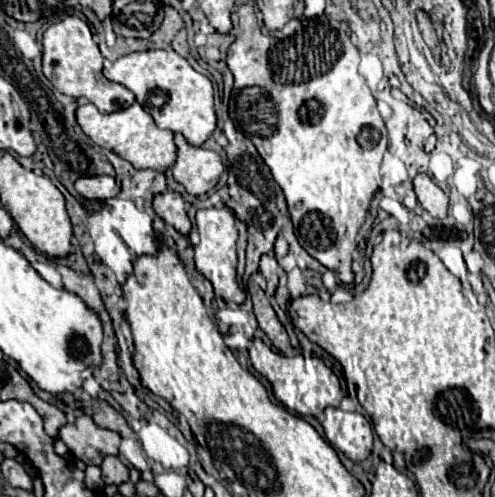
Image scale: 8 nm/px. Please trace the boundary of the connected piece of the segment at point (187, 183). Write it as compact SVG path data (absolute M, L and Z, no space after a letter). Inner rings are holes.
M175 133L177 161L173 165L173 177L191 195L203 195L213 189L223 173L223 161L217 151L193 147L181 133Z

